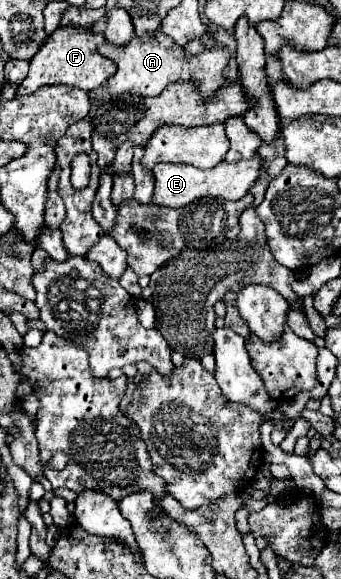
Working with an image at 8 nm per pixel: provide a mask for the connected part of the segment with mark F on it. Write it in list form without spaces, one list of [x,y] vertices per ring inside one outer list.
[[[59,26],[43,44],[43,50],[39,50],[39,54],[35,54],[31,58],[31,68],[27,78],[19,84],[17,94],[19,96],[27,96],[33,94],[35,90],[43,88],[43,86],[73,86],[85,92],[91,92],[95,88],[99,88],[105,80],[109,80],[115,72],[117,66],[115,62],[103,58],[97,52],[97,46],[103,44],[105,38],[103,34],[93,34],[91,30],[75,30],[73,26]]]

